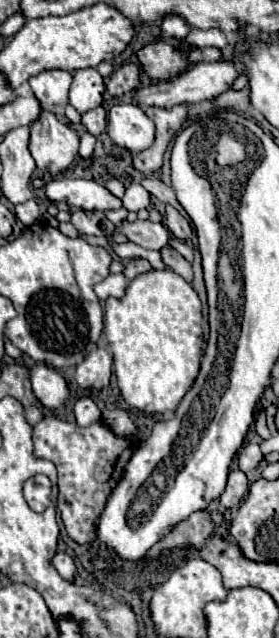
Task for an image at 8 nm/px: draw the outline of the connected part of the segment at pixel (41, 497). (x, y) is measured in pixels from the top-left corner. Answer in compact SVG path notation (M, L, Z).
M35 475L25 481L23 495L29 507L41 513L51 505L51 481L47 479L47 475Z

